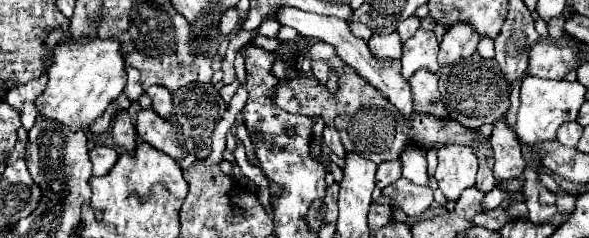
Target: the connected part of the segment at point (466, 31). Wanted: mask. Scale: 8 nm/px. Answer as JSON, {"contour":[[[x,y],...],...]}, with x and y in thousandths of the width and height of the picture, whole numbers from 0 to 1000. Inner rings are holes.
{"contour":[[[769,97],[749,181],[745,181],[745,273],[766,273],[779,248],[800,239],[800,223],[806,223],[810,206],[810,172],[813,172],[813,139],[796,105],[796,97]]]}

